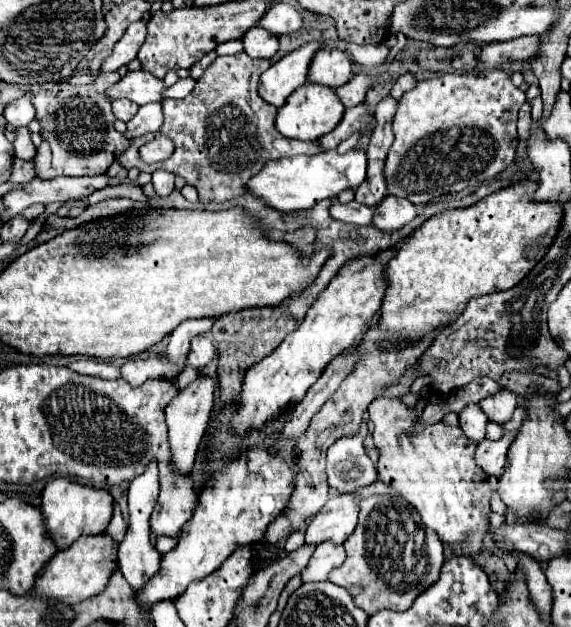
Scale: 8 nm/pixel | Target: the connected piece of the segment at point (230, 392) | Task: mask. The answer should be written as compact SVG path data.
M246 308L240 312L224 314L212 328L212 338L220 346L218 358L218 388L220 388L220 402L222 406L230 406L238 402L244 374L250 366L260 362L264 356L272 354L282 340L298 328L294 316L282 308Z

